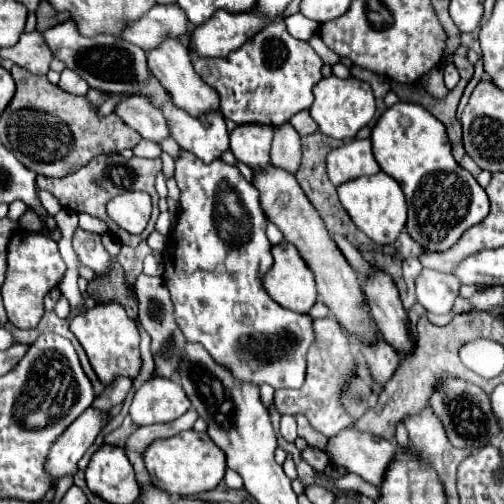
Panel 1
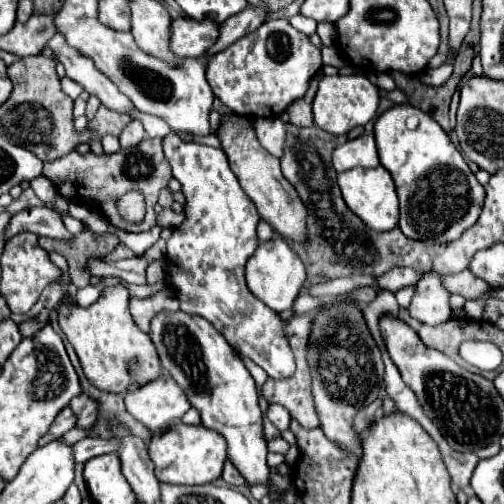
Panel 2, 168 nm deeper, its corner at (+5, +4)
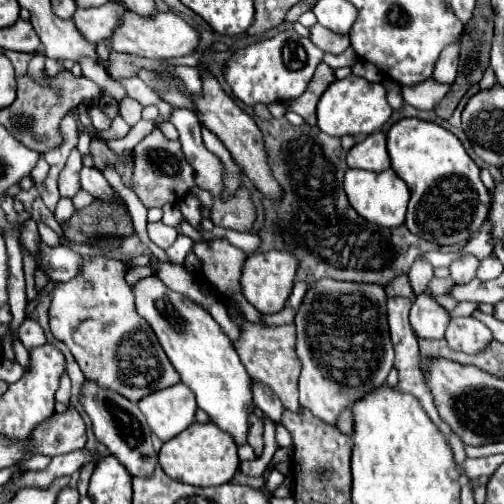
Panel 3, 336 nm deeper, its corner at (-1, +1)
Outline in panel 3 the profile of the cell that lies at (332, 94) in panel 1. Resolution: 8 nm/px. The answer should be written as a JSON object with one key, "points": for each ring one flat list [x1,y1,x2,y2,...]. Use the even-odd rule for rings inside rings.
{"points":[[348,75,344,79,336,79,320,97,318,103,318,127,332,135,370,135,378,131,388,117,392,115,392,107,386,101,386,87,382,83,372,83,356,75]]}

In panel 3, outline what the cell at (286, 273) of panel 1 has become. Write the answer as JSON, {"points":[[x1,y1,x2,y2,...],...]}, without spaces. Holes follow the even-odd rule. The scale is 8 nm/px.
{"points":[[268,251,268,253,254,253,248,255,242,271,242,293,260,313,272,315,284,309,296,281,298,259,290,251]]}

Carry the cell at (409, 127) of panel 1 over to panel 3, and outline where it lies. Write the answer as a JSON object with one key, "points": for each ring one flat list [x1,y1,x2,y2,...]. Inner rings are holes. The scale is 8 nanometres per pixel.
{"points":[[406,117,394,123,388,131,388,155,392,161,392,169,410,189,406,227,414,235,420,235,422,239,434,241,438,245,454,245,454,243,464,243,472,233,480,231,482,223,488,217,490,193,480,179,478,165,468,157,460,139,454,133,436,123]]}

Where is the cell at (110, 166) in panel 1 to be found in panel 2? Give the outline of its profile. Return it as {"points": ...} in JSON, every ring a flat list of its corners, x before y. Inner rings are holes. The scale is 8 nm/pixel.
{"points":[[146,138,132,148,120,150,116,154,106,154,106,156,94,156,92,152,82,156,78,152,70,152,70,154,66,154,54,162,44,162,42,174,56,184,56,188,62,196,68,198,68,192,72,192,72,196,76,196,78,202,84,202,88,206,102,210,112,220,112,224,116,228,122,228,126,232,146,232,154,226,154,222,156,222,154,204,158,200,158,192,162,188,166,188,168,182,172,180,170,164,162,152,162,140,160,138],[130,190,142,192,144,202,146,202,144,220,136,222,136,224,124,220,116,210,116,200]]}

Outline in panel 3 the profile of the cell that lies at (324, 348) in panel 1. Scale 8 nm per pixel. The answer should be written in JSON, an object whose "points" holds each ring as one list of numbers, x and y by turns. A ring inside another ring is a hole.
{"points":[[246,321,244,327,240,329,240,339,234,343,244,367,248,369,248,375,262,385,268,385,274,395,284,403,286,409,292,413,300,413,300,403,298,403,298,377,300,377,300,359,296,353,296,325,280,325,280,327,270,327,270,325,256,325]]}

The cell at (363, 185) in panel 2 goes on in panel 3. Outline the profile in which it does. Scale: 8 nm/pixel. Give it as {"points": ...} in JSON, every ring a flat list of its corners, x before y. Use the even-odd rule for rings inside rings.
{"points":[[348,169,344,175,344,191,348,195,350,205,356,209,356,213,362,215,364,219,368,219,370,223,376,223,380,227,398,227,404,223,410,191,408,191,406,183,392,169,386,169,380,173]]}

